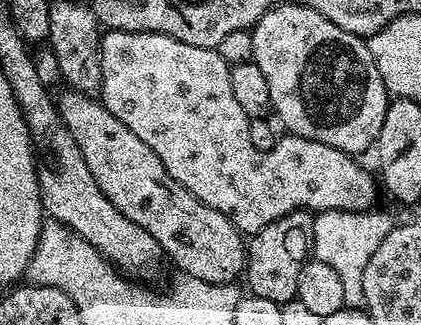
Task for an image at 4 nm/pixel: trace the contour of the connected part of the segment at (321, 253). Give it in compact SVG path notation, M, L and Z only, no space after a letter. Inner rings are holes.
M379 210L321 211L314 216L309 228L309 243L313 248L314 258L329 265L329 269L337 269L337 277L341 277L343 286L343 298L351 305L358 304L362 300L363 267L393 226L393 220Z

